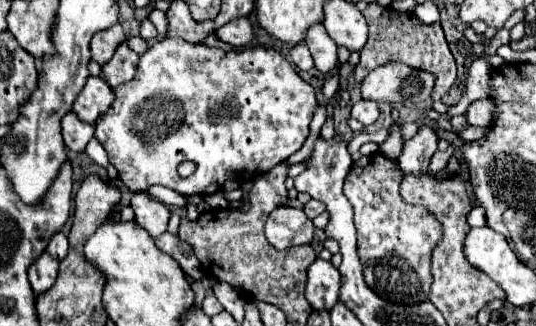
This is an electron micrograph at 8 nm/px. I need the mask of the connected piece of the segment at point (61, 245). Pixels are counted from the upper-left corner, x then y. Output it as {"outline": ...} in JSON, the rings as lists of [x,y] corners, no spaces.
{"outline":[[[57,232],[53,238],[51,238],[51,242],[49,242],[49,246],[47,246],[47,252],[55,258],[55,260],[63,260],[65,256],[67,256],[67,236],[65,234],[61,234],[61,232]]]}

